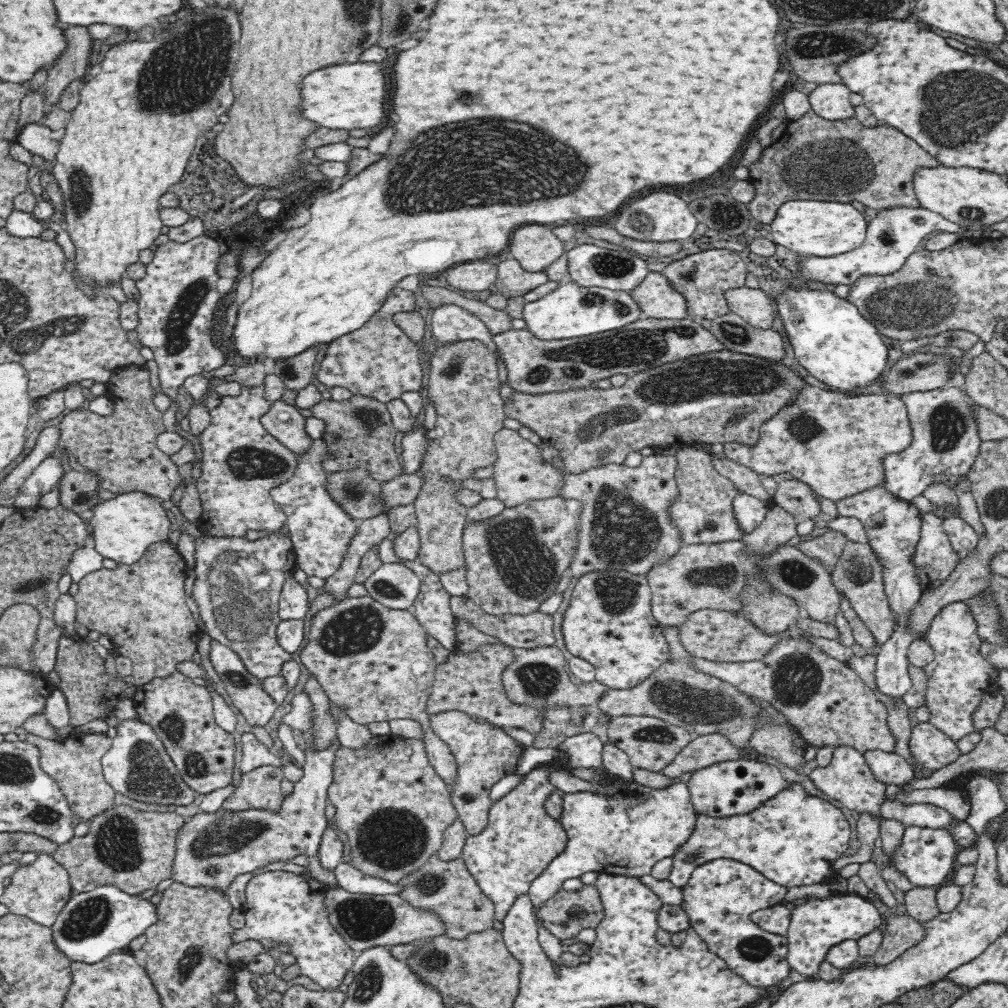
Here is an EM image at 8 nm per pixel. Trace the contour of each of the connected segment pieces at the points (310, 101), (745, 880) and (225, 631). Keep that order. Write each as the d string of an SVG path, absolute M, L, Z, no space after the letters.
M356 62L356 64L336 64L320 72L312 72L304 82L304 114L334 129L352 130L364 128L372 132L372 126L382 124L386 118L386 100L390 82L378 62Z
M720 857L696 866L688 885L682 888L686 903L682 908L690 917L691 927L720 955L728 967L740 973L748 983L766 987L788 978L785 936L765 932L750 916L761 909L784 903L789 888L755 870L744 861Z
M272 533L269 538L264 538L258 540L257 542L249 542L246 539L236 539L235 537L208 537L202 536L195 540L195 558L196 558L196 578L193 586L192 595L194 597L195 603L199 608L199 616L201 620L204 622L205 629L203 632L208 633L213 640L216 640L228 648L231 648L240 658L244 661L244 665L248 668L249 672L252 672L255 676L258 676L260 680L264 678L268 678L268 676L276 676L276 674L281 674L283 667L287 662L290 662L292 659L292 653L284 650L282 646L280 646L279 640L277 639L276 630L278 628L278 624L280 624L281 618L278 614L279 610L279 600L281 596L281 590L283 589L285 580L288 577L292 577L293 572L297 568L297 558L295 552L293 551L292 542L288 537L278 536L276 533Z

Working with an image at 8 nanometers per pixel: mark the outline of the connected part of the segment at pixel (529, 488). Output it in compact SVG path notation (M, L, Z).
M502 428L493 437L497 451L497 462L493 465L496 496L505 508L514 508L532 500L542 500L560 496L566 484L568 471L557 468L544 459L539 445L522 438L516 430Z

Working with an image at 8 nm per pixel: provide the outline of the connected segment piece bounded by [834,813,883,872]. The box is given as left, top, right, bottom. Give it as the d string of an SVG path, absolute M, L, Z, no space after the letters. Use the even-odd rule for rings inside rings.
M860 813L856 823L856 840L858 850L852 852L852 856L842 856L834 861L834 870L840 872L847 864L862 864L871 860L874 842L881 838L880 822L883 819L878 813Z

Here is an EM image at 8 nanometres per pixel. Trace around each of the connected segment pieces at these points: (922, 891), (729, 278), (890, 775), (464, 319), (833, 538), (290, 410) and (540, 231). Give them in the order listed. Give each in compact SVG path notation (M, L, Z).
M914 887L910 892L905 892L904 905L908 916L922 924L930 922L941 914L937 904L937 891L934 888Z
M708 249L682 260L668 260L668 265L662 273L684 297L686 315L712 321L731 312L725 295L727 291L745 286L748 271L744 263L745 261L735 251Z
M867 750L863 757L866 759L872 776L886 787L898 786L904 789L915 780L910 764L904 758L900 758L896 752Z
M450 304L433 309L431 325L436 340L441 346L464 342L464 340L481 340L493 356L501 360L487 328L463 308Z
M829 531L817 538L802 541L795 547L810 560L821 564L832 575L846 541L840 533Z
M282 400L275 401L262 422L263 426L291 452L304 457L308 455L315 440L308 435L307 418L302 416L298 409Z
M524 226L516 230L510 252L524 270L542 272L565 254L566 248L564 241L554 235L551 226Z

